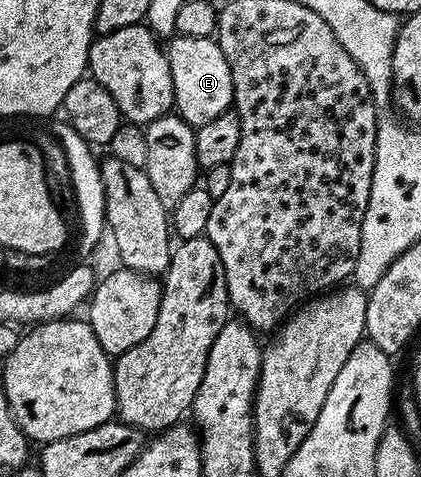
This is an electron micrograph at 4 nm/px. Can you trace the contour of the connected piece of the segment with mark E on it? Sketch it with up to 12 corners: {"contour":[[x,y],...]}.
{"contour":[[175,34],[174,107],[196,129],[234,106],[217,38]]}

